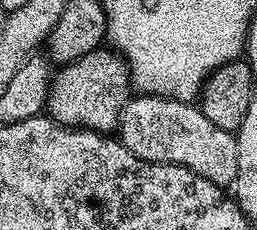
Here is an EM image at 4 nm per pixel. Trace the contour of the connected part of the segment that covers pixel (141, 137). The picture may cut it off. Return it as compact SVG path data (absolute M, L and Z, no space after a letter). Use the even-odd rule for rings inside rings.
M133 95L120 115L118 139L126 146L126 150L130 150L146 162L186 166L187 169L194 170L200 177L223 188L231 185L237 176L238 150L235 135L222 130L220 126L215 126L210 118L206 118L202 114L197 105L189 101L171 100L165 96Z

